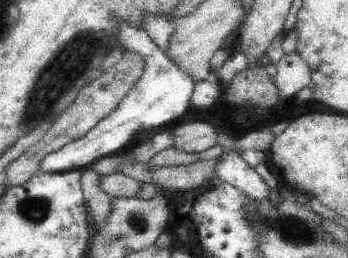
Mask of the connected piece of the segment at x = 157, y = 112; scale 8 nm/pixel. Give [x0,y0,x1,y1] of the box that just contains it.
[40,22,197,173]

